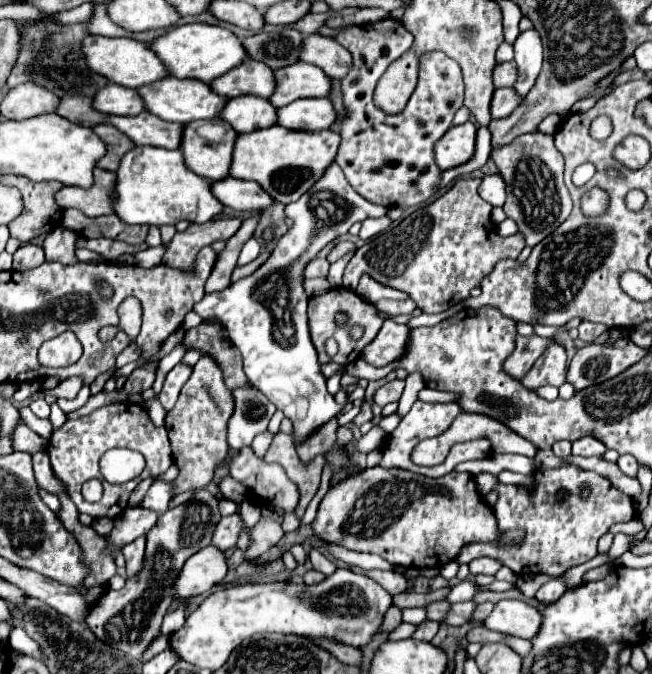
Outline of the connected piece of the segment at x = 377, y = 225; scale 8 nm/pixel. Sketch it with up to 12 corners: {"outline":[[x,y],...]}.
{"outline":[[388,216],[364,220],[358,236],[368,240],[388,229]]}

